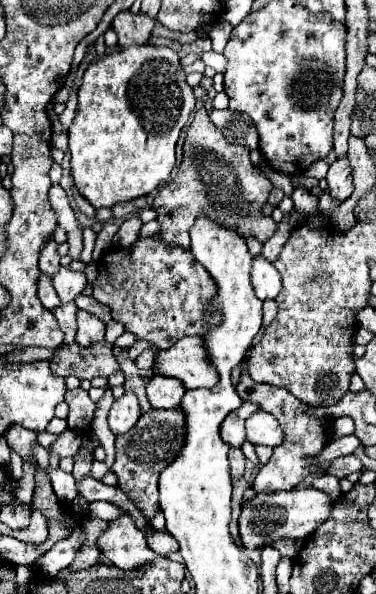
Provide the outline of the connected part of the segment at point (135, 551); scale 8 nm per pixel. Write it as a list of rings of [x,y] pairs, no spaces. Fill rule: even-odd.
[[[128,514],[110,522],[106,534],[100,536],[100,550],[104,550],[104,556],[122,570],[138,570],[158,558],[158,554],[148,548],[144,534]]]

